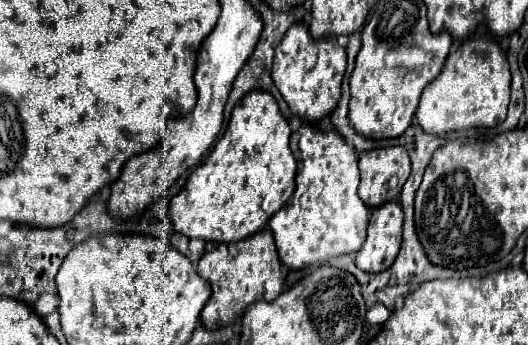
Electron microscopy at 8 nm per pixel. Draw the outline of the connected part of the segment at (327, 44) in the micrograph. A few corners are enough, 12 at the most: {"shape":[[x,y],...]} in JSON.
{"shape":[[293,24],[275,48],[273,82],[291,114],[317,122],[347,68],[335,38]]}

